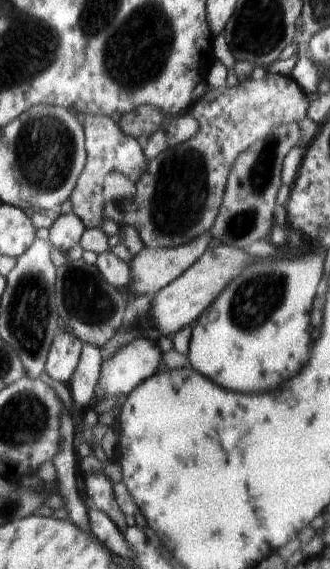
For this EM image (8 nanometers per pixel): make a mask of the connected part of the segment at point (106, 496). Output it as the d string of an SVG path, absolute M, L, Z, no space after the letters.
M82 471L80 475L85 479L89 498L95 502L101 512L104 512L113 520L115 526L124 534L128 526L125 523L124 511L120 509L119 503L115 502L116 496L113 496L114 484L112 480L103 472L96 475Z

